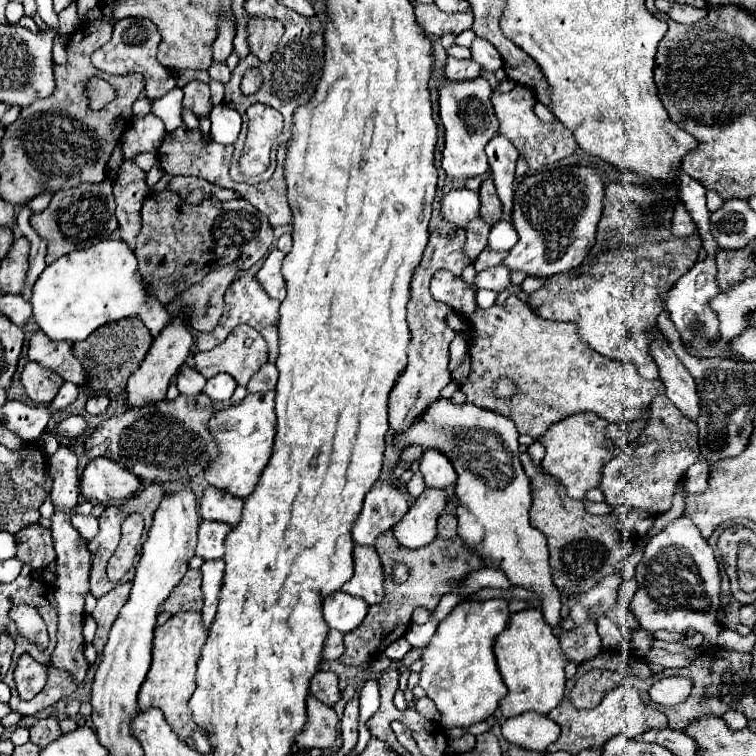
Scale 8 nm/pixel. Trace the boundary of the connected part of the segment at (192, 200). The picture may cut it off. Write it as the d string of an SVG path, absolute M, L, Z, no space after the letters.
M171 177L167 189L181 195L181 199L185 199L189 205L197 205L201 203L201 199L235 199L233 191L215 187L213 183L207 183L201 177Z

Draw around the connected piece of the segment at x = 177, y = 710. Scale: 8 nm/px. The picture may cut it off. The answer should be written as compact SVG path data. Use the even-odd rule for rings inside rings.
M185 611L173 615L167 623L155 629L155 643L153 643L153 661L147 673L147 679L139 691L139 709L147 711L149 707L157 707L163 711L171 729L179 735L183 743L193 747L195 751L207 755L211 753L211 743L205 731L193 721L191 711L187 707L187 699L193 693L193 673L197 659L201 657L201 649L205 645L207 631L201 627L201 613Z

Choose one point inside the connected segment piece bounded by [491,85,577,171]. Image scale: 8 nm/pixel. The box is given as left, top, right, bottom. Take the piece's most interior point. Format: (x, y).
(539, 143)

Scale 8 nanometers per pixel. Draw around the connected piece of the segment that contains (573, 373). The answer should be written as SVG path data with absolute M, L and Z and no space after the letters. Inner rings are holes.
M509 295L505 305L495 303L489 309L477 307L475 315L471 315L471 319L469 319L469 325L471 325L471 331L475 333L475 337L467 343L465 359L451 373L453 383L467 395L469 403L509 417L517 425L519 433L525 433L533 439L539 439L553 423L557 423L573 413L579 413L579 411L593 411L611 423L635 421L647 409L651 399L655 395L663 393L663 389L665 389L659 379L657 381L643 379L637 373L635 365L621 363L621 361L609 361L607 357L593 351L587 343L583 343L579 339L575 325L545 321L539 315L533 315L531 307L521 303L517 295ZM499 377L509 377L517 383L517 387L519 387L517 397L513 397L511 401L499 401L489 391L493 387L495 379L499 379Z

